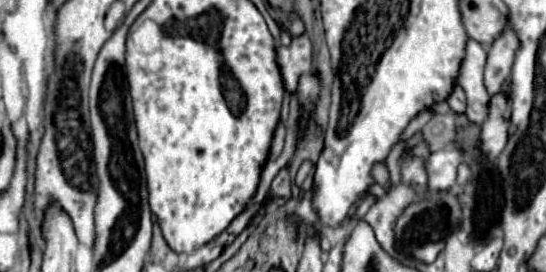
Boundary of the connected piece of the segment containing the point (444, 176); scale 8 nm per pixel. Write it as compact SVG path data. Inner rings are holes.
M458 145L436 151L426 161L428 189L452 189L456 185L458 165L462 163L462 151Z

